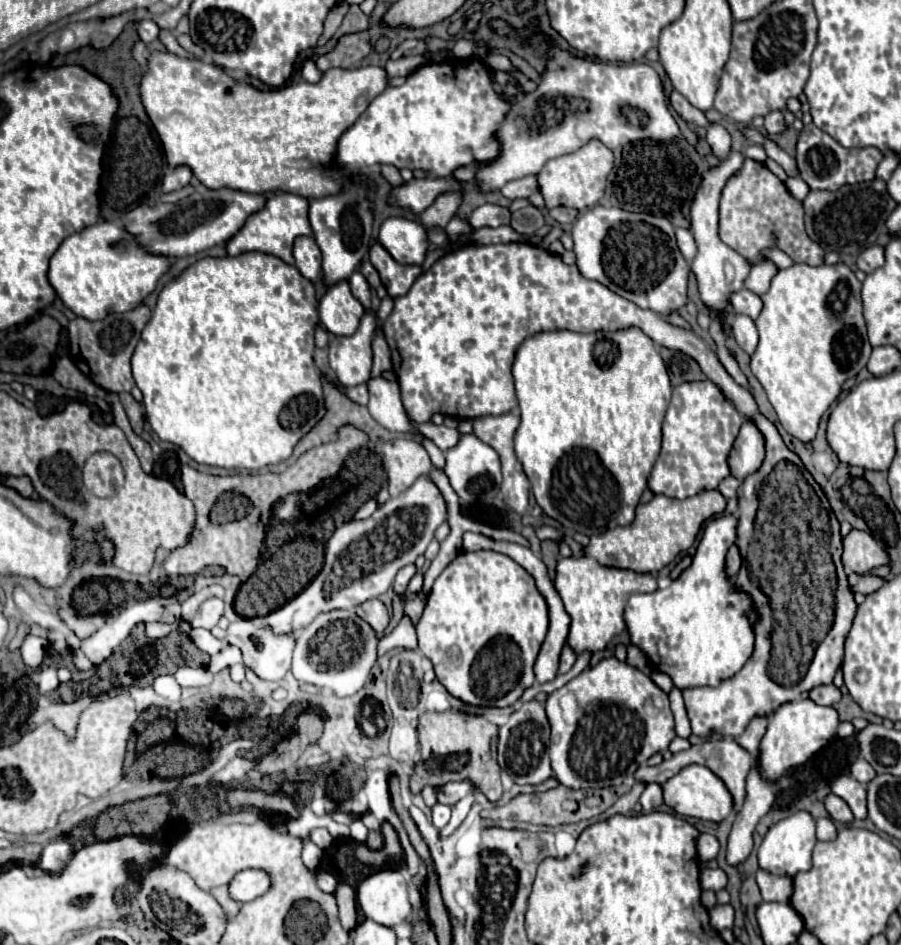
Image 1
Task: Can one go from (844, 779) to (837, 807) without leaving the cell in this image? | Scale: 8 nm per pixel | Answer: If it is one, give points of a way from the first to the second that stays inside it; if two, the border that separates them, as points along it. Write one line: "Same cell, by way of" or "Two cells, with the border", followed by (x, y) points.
Two cells, with the border (831, 793), (840, 796), (847, 802), (849, 808), (853, 811), (854, 819)

